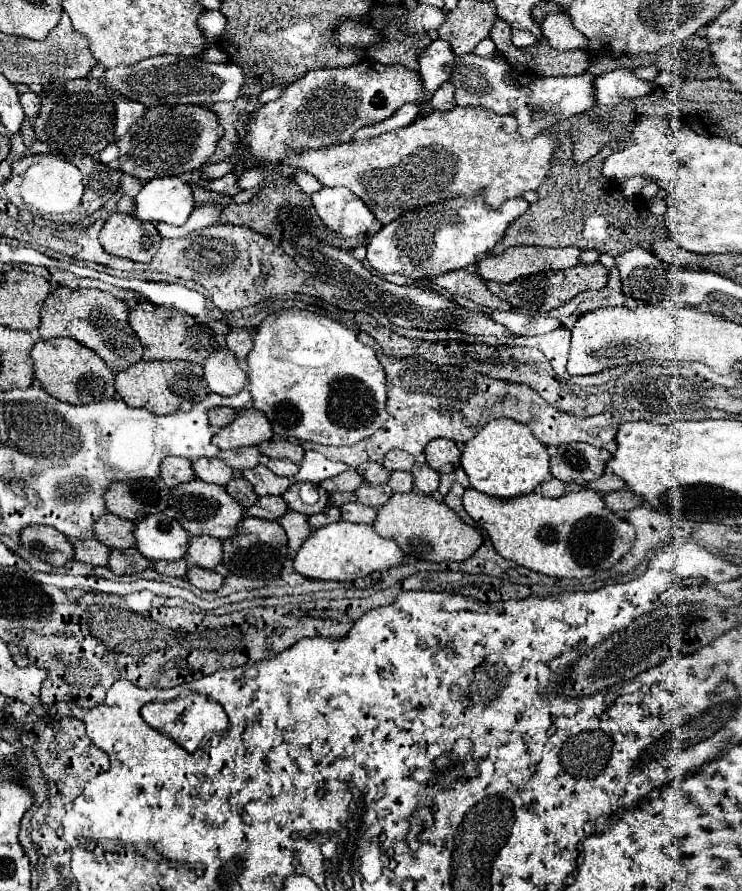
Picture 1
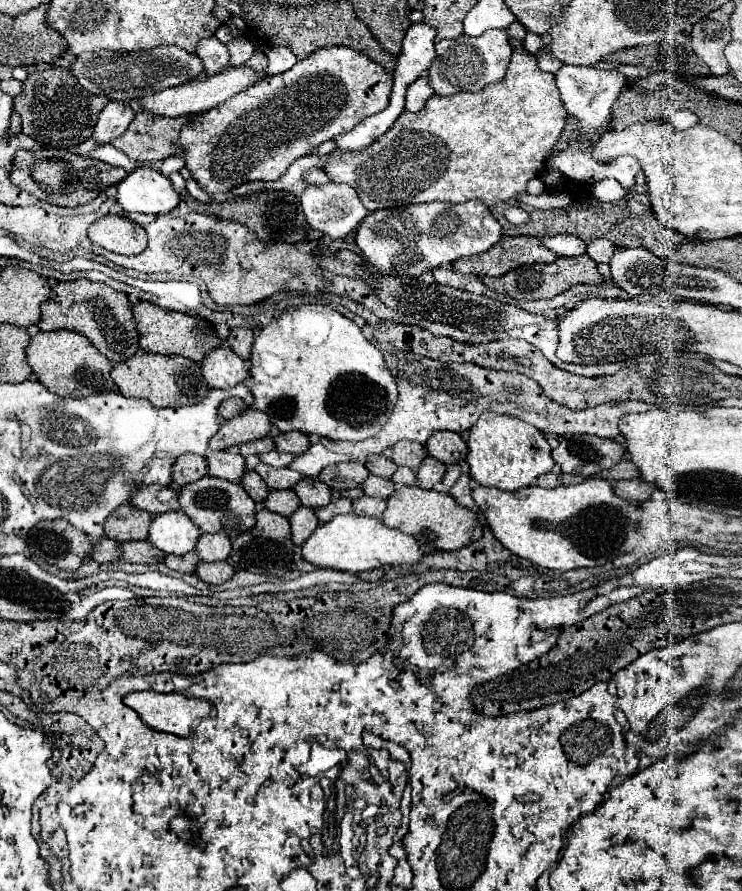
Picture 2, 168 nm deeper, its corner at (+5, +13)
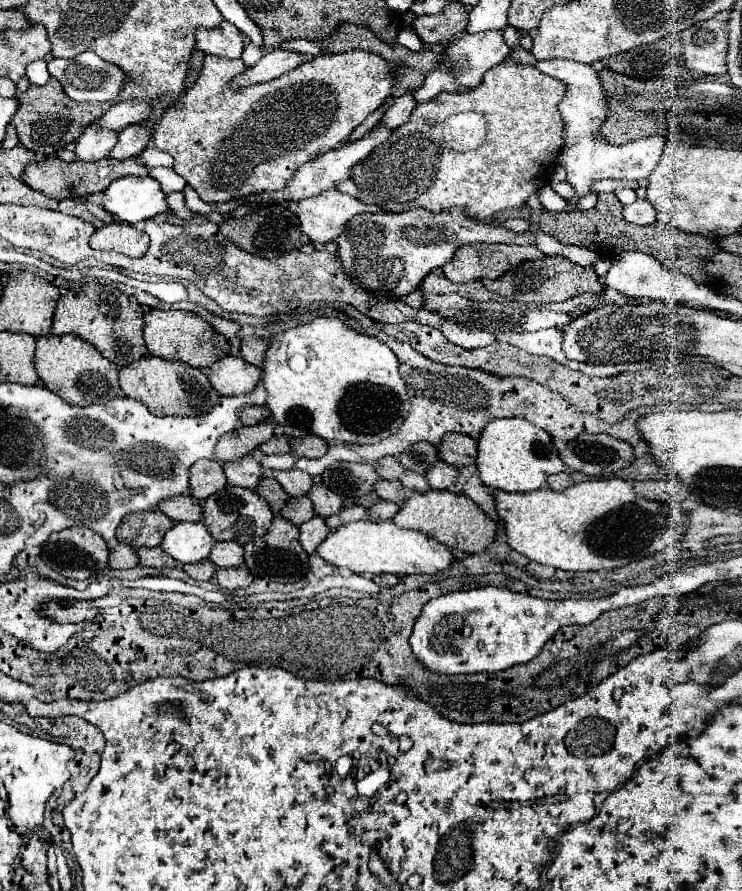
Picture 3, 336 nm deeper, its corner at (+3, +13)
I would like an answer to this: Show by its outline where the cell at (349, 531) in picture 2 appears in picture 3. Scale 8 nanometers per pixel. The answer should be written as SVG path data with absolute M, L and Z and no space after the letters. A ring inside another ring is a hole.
M370 520L348 522L338 530L330 532L326 542L320 544L318 556L322 556L328 564L336 568L346 568L354 574L396 574L396 576L436 574L448 570L454 560L454 552L446 544L440 544L438 540L422 532L400 528L394 522L370 522Z

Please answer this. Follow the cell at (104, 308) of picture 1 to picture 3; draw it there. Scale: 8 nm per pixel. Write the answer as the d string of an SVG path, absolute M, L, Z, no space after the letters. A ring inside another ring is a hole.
M84 284L78 290L68 290L56 308L52 334L76 334L90 342L108 360L138 360L146 356L146 344L142 338L144 310L134 296L120 292L114 286Z

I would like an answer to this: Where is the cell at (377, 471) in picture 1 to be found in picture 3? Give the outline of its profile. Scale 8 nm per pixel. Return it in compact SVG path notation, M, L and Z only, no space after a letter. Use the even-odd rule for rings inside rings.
M384 456L384 458L376 460L374 466L376 466L376 472L380 474L380 478L384 478L384 480L400 480L400 476L406 472L406 468L394 456Z

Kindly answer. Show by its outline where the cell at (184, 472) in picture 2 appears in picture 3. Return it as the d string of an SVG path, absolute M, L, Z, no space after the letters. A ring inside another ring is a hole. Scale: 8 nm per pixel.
M204 460L204 462L196 462L196 466L192 466L190 488L192 488L194 498L206 500L208 496L216 494L224 486L226 486L226 478L224 478L224 470L222 470L220 462Z

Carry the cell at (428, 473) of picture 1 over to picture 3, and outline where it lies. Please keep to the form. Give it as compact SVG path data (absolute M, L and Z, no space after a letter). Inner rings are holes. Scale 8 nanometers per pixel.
M440 460L436 466L432 466L432 470L426 472L426 478L434 490L448 490L458 478L458 468Z

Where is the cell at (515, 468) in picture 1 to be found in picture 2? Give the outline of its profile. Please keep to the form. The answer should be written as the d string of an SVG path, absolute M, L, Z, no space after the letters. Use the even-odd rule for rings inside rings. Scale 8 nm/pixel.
M484 412L470 428L466 446L466 462L470 466L470 476L482 486L514 492L518 488L530 486L540 474L550 472L554 468L550 444L544 440L540 430L516 416Z

